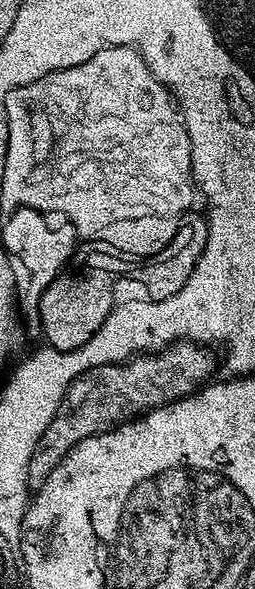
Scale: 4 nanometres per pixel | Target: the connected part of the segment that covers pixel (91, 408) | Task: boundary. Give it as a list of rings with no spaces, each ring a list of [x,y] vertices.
[[[189,341],[171,343],[161,351],[152,351],[134,356],[125,363],[109,363],[88,369],[79,379],[73,379],[61,399],[60,408],[47,429],[40,435],[32,458],[28,461],[27,487],[36,489],[48,481],[48,473],[56,469],[84,437],[111,431],[130,419],[137,419],[147,411],[154,411],[169,403],[192,395],[211,378],[214,359],[205,346]]]

